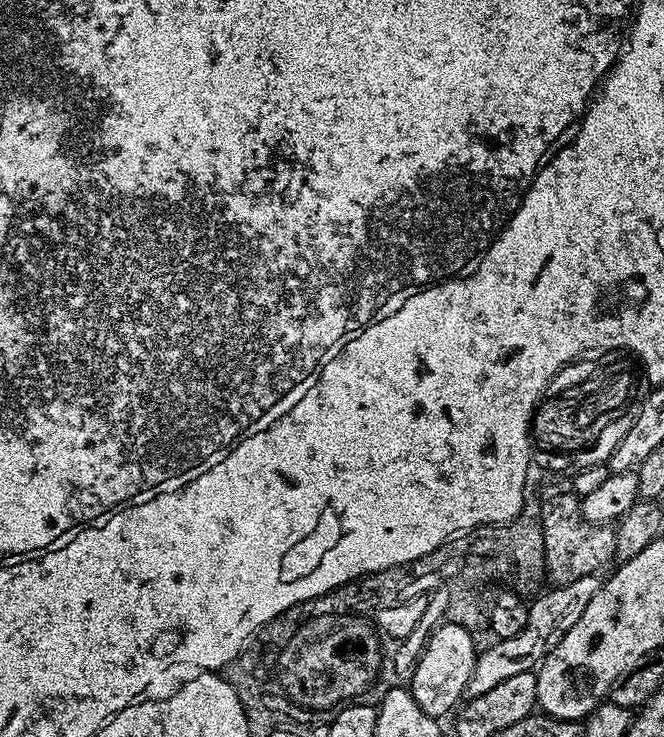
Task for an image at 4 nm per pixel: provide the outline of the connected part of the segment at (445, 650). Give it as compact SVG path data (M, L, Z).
M444 622L433 628L431 636L425 642L423 652L412 668L414 670L410 691L414 702L428 716L443 718L442 716L448 711L451 713L461 703L478 655L478 647L472 641L472 636L473 633L460 624Z

